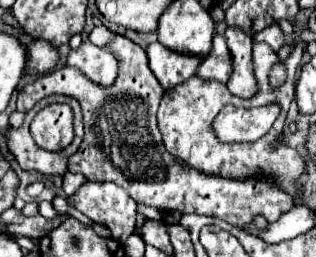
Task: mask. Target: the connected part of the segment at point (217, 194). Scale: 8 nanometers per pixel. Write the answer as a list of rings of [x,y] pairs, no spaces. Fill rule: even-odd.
[[[103,24],[93,28],[93,32],[89,34],[89,40],[93,40],[93,44],[113,52],[117,62],[121,64],[119,66],[119,76],[117,76],[117,80],[111,88],[96,85],[77,68],[64,66],[61,69],[49,72],[49,74],[37,76],[33,82],[23,86],[19,90],[19,96],[17,96],[17,110],[21,110],[21,112],[31,110],[35,106],[35,102],[39,102],[43,96],[49,96],[49,94],[67,94],[67,96],[75,98],[81,104],[83,122],[85,122],[85,140],[69,160],[69,170],[71,172],[83,174],[89,182],[115,182],[117,186],[127,188],[127,194],[135,202],[155,206],[161,212],[167,212],[167,210],[179,210],[183,214],[195,212],[195,214],[215,216],[215,218],[227,220],[233,226],[243,226],[243,224],[251,222],[251,218],[255,214],[261,214],[261,216],[267,218],[267,222],[273,222],[281,214],[291,210],[291,206],[295,204],[293,196],[285,194],[285,190],[281,190],[277,186],[277,182],[269,180],[267,176],[253,176],[253,178],[243,178],[243,180],[221,178],[219,174],[201,174],[201,170],[193,170],[191,166],[185,166],[185,162],[181,162],[179,158],[173,158],[165,150],[165,146],[161,142],[161,134],[157,130],[155,114],[157,114],[157,108],[159,108],[159,102],[161,102],[161,96],[163,96],[163,88],[161,88],[159,80],[151,74],[145,50],[141,46],[137,46],[135,42],[131,42],[129,38],[111,32]]]

